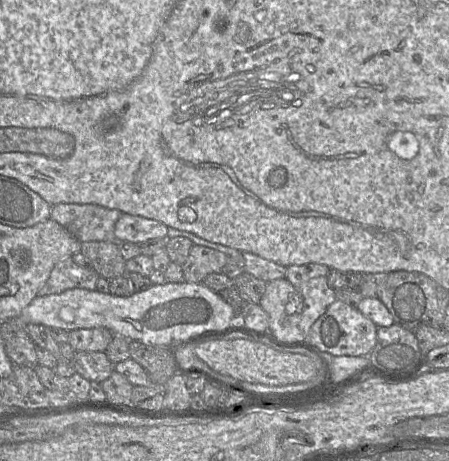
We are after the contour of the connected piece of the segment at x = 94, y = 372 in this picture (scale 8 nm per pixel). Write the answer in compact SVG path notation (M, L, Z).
M76 351L73 366L76 373L90 382L101 383L114 371L114 364L101 351Z

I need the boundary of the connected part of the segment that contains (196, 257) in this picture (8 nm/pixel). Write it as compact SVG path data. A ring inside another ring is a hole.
M193 245L186 261L181 265L184 282L200 283L211 273L222 273L228 256L220 251Z

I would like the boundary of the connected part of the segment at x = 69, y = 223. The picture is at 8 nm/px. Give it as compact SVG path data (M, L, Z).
M60 203L51 208L50 219L59 223L80 242L116 241L114 227L122 212L108 209L97 204Z

